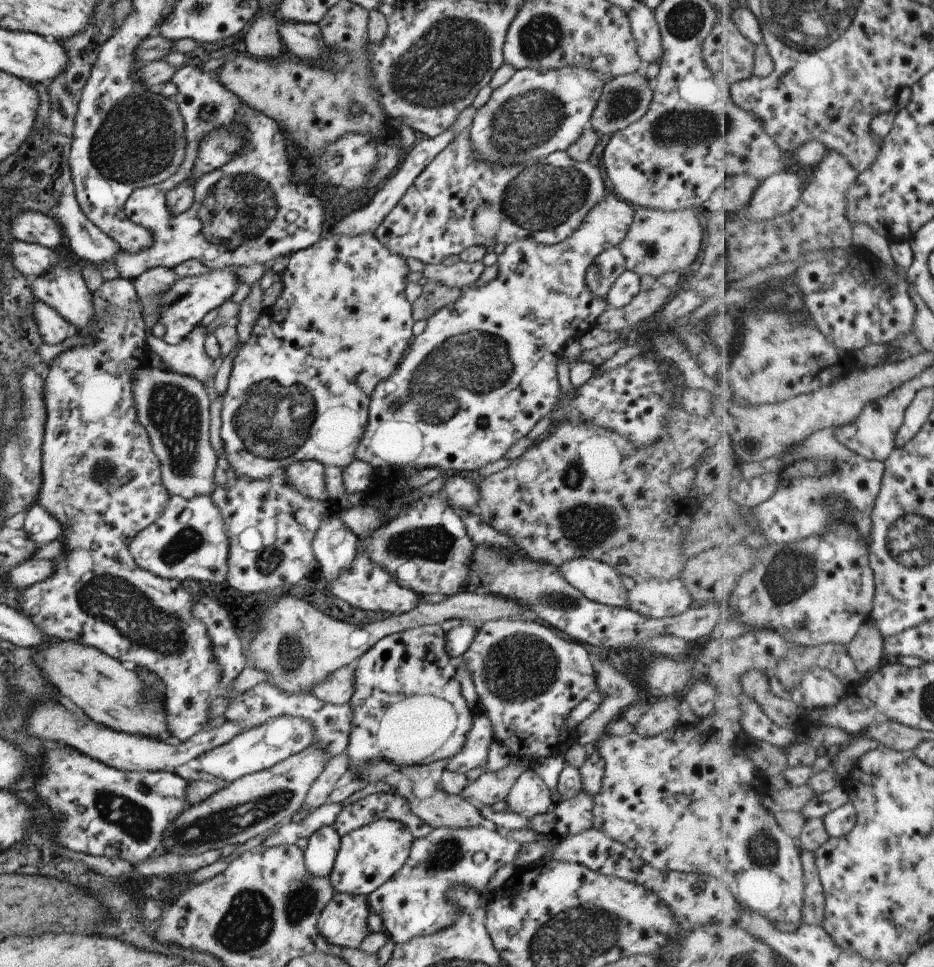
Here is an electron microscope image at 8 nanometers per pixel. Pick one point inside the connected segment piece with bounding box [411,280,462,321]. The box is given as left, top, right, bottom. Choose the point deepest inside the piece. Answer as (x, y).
(434, 295)

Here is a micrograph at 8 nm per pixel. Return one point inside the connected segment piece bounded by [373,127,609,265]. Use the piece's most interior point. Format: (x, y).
(459, 200)

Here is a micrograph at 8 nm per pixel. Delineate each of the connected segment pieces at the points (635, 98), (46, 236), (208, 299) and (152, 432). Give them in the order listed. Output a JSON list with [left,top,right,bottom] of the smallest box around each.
[[588,72,652,137],[9,212,64,249],[159,268,241,345],[131,367,218,500]]

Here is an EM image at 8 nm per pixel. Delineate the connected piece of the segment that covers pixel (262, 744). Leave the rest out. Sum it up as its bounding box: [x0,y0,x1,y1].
[197,716,315,783]

